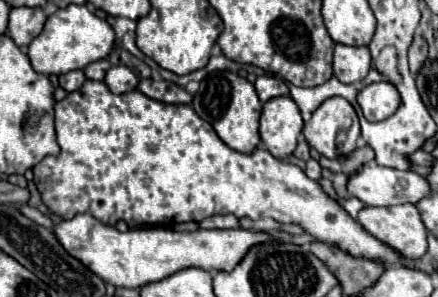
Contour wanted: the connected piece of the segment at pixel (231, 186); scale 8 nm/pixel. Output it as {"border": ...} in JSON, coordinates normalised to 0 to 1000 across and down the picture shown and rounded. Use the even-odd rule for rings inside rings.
{"border":[[[196,269],[187,283],[187,296],[178,296],[174,310],[160,310],[142,343],[128,343],[123,357],[123,397],[128,397],[128,471],[137,485],[137,525],[105,525],[96,545],[87,545],[73,572],[78,572],[78,620],[96,660],[96,680],[105,687],[105,700],[146,734],[146,741],[160,741],[169,734],[174,721],[210,721],[219,741],[228,741],[233,754],[242,761],[265,761],[269,741],[283,741],[297,768],[324,768],[324,761],[393,761],[393,754],[406,754],[406,747],[457,747],[466,734],[479,734],[489,721],[534,721],[539,734],[553,734],[553,727],[566,727],[575,741],[598,741],[598,734],[626,734],[630,747],[671,747],[671,754],[685,754],[703,788],[712,788],[717,801],[744,815],[744,822],[767,822],[776,828],[781,842],[799,848],[804,862],[826,862],[826,869],[868,869],[877,882],[918,882],[927,896],[945,896],[941,882],[927,882],[909,848],[900,848],[890,828],[872,822],[868,808],[858,808],[854,795],[845,795],[813,741],[804,741],[763,673],[753,673],[726,613],[708,606],[680,559],[671,552],[653,552],[644,539],[630,539],[607,498],[589,492],[575,519],[553,519],[553,512],[539,512],[539,505],[525,505],[502,465],[498,451],[489,444],[489,431],[461,404],[434,357],[425,350],[411,350],[411,377],[402,357],[393,350],[365,350],[361,337],[347,337],[338,323],[329,323],[320,303],[306,303],[306,310],[288,310],[279,323],[265,323],[247,303],[247,290],[237,276],[215,276],[215,269]]]}

